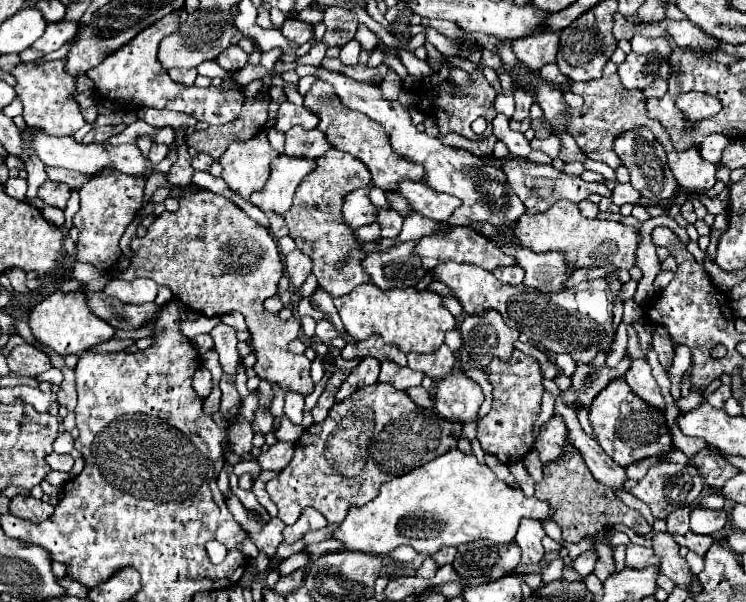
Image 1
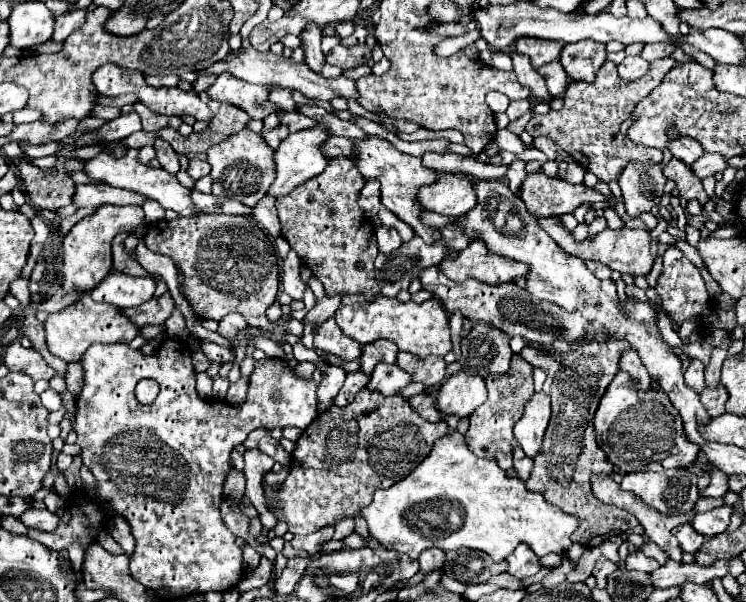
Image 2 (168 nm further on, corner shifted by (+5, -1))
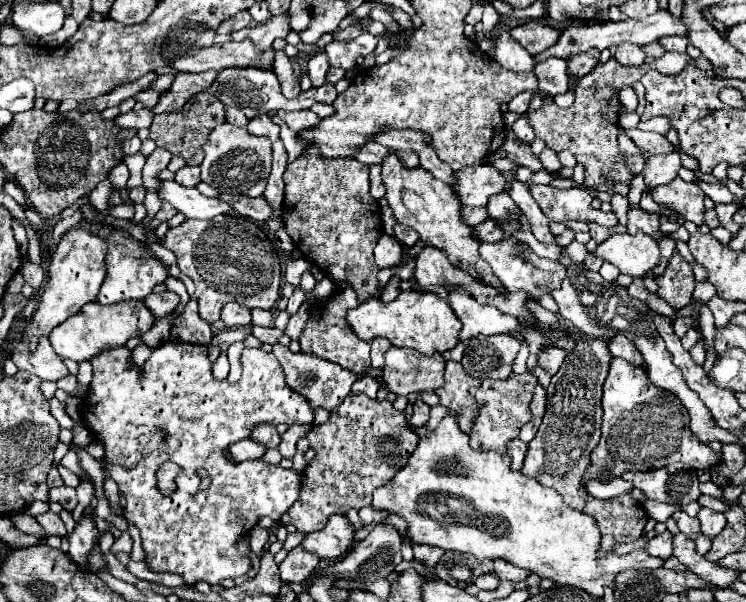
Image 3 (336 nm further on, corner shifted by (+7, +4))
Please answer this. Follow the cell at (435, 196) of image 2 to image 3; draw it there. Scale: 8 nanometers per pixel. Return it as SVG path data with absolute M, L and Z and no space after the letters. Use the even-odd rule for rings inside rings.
M472 166L456 172L458 184L454 186L462 206L486 206L488 198L508 190L506 178L492 166Z

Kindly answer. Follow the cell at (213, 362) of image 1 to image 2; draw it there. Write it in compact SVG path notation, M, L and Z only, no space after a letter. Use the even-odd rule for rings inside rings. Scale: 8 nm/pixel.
M202 341L202 351L204 351L204 355L208 357L210 363L218 363L218 365L222 365L222 363L230 363L230 361L234 361L234 353L232 353L232 349L220 347L220 345L210 343L210 341Z

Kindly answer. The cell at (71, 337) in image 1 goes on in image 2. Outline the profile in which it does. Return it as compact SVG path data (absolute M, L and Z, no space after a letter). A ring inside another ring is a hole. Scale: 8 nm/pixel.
M84 295L80 301L68 305L62 311L56 311L48 315L46 323L46 343L48 351L66 363L80 361L84 351L94 343L130 343L138 335L138 327L132 325L118 307L112 307L108 303L98 303L90 295Z

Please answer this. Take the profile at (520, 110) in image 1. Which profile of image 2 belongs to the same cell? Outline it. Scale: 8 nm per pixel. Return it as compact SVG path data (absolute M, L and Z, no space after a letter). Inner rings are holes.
M520 99L520 101L512 101L506 109L506 115L510 117L510 121L516 121L518 117L522 117L526 111L530 109L530 101L528 99Z

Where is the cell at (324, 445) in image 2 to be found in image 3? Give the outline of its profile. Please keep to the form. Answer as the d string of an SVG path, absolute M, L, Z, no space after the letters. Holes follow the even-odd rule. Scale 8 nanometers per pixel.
M348 394L340 408L330 412L326 424L312 426L308 440L310 448L316 450L316 458L302 474L300 498L282 516L284 524L294 524L304 534L322 530L332 514L368 506L372 492L388 484L404 468L418 444L418 436L406 426L404 412L396 410L388 400L378 402L364 394Z

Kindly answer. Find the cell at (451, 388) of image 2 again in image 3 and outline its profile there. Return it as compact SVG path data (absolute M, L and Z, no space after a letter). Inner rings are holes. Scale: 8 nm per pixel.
M446 362L446 374L442 388L436 390L440 404L456 412L458 426L464 434L472 430L472 418L476 418L476 400L470 394L470 388L480 386L480 380L468 376L460 362Z

